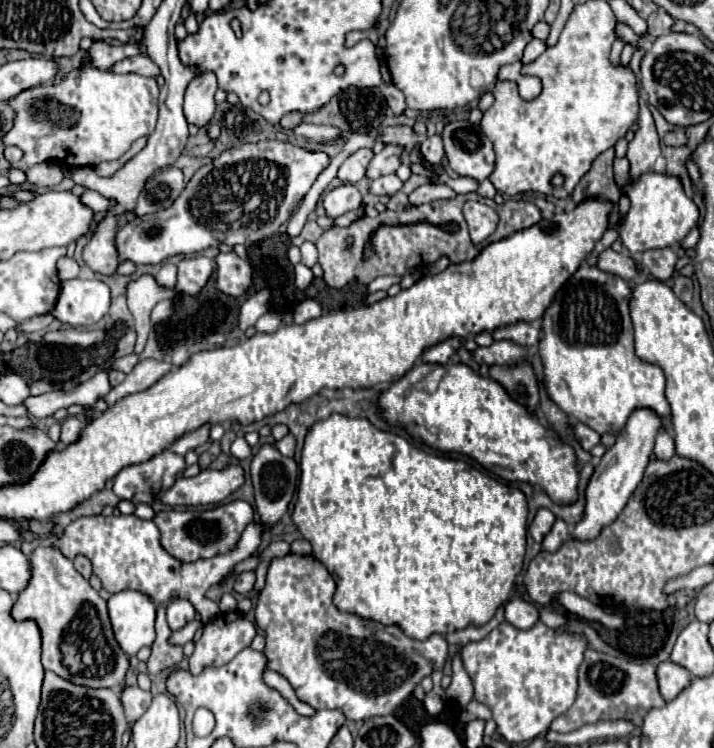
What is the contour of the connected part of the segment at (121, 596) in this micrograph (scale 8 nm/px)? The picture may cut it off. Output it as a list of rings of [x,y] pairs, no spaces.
[[[130,590],[112,594],[108,610],[114,636],[128,656],[134,656],[140,648],[154,644],[156,604],[148,596]]]

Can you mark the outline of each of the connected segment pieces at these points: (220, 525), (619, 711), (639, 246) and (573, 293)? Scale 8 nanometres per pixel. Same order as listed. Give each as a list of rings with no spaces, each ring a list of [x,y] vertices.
[[[234,500],[210,510],[170,510],[158,512],[154,516],[154,524],[160,530],[160,542],[164,550],[178,558],[180,562],[196,562],[202,558],[212,558],[222,552],[230,552],[244,532],[244,528],[252,522],[254,510],[244,500]]]
[[[586,650],[584,662],[578,670],[578,694],[566,714],[556,718],[550,726],[554,732],[574,732],[584,724],[598,720],[630,720],[634,726],[642,724],[642,718],[650,708],[666,704],[658,692],[656,668],[650,664],[636,664],[626,658],[610,656],[596,650]]]
[[[614,158],[614,178],[630,198],[630,210],[620,228],[620,240],[632,256],[638,256],[646,250],[680,246],[688,232],[698,224],[698,206],[684,194],[678,178],[658,172],[646,172],[640,176],[638,182],[630,184],[626,158]]]
[[[586,262],[578,268],[578,272],[560,288],[560,292],[556,294],[552,306],[544,312],[544,318],[542,318],[542,334],[544,338],[540,340],[540,360],[542,360],[542,366],[544,366],[544,382],[546,382],[546,388],[548,388],[548,394],[550,398],[572,418],[576,418],[578,422],[584,422],[586,426],[594,428],[598,434],[618,434],[626,420],[630,418],[630,414],[638,408],[648,408],[652,410],[660,420],[662,420],[662,430],[666,430],[668,422],[670,422],[670,408],[668,408],[668,402],[664,398],[664,386],[666,386],[666,378],[664,378],[664,372],[660,370],[660,366],[654,366],[654,364],[646,364],[642,362],[636,354],[634,354],[634,332],[632,332],[632,322],[630,322],[630,314],[628,314],[628,300],[630,300],[630,286],[626,280],[622,280],[620,276],[614,276],[610,272],[602,272],[600,268],[590,268]]]

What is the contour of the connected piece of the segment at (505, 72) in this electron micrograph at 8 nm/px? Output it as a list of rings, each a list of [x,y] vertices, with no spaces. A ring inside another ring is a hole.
[[[522,62],[506,64],[506,66],[500,68],[498,78],[500,78],[500,80],[518,80],[518,78],[520,78],[520,70],[522,70]]]

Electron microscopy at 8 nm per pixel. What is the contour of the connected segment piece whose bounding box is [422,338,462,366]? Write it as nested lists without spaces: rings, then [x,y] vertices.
[[[448,338],[448,340],[444,340],[444,342],[440,342],[440,344],[432,346],[432,348],[428,348],[422,354],[422,360],[444,366],[458,348],[462,348],[462,338]]]

